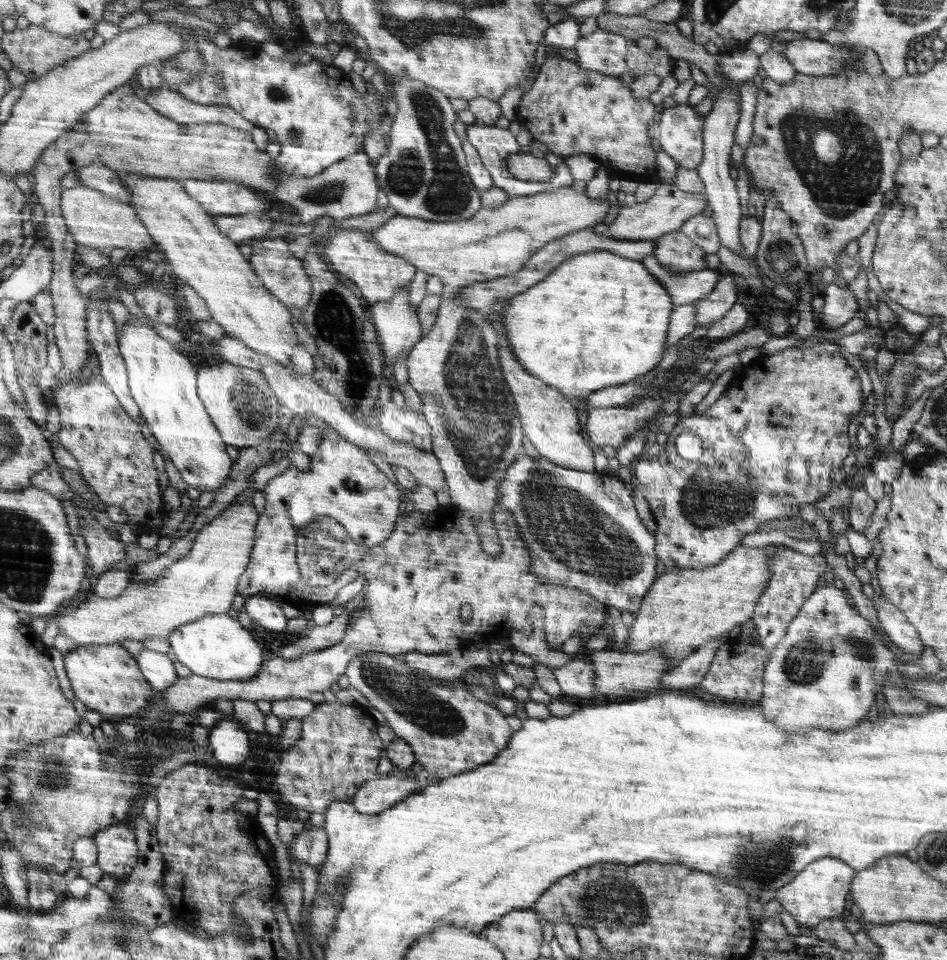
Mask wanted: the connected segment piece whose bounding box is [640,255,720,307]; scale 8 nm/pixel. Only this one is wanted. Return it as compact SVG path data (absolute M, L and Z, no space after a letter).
M654 255L647 256L640 262L662 286L665 286L665 290L670 294L670 299L673 300L674 307L704 299L714 290L715 284L720 280L716 270L709 268L685 273L667 271Z

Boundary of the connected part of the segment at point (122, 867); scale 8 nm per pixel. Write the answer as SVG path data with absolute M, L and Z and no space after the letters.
M120 822L113 824L95 837L99 849L99 866L103 869L104 876L113 874L121 880L125 880L138 866L141 856L141 848L138 843L137 831L127 824Z

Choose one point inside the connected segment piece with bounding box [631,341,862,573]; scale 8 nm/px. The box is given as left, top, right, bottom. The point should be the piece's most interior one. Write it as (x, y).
(770, 442)

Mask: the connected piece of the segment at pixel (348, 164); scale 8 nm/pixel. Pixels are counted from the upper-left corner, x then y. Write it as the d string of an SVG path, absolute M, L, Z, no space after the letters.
M362 150L313 177L299 177L278 171L273 179L277 187L271 193L272 196L296 208L303 224L316 221L324 215L341 220L370 213L376 208L376 194L380 190L373 160Z

